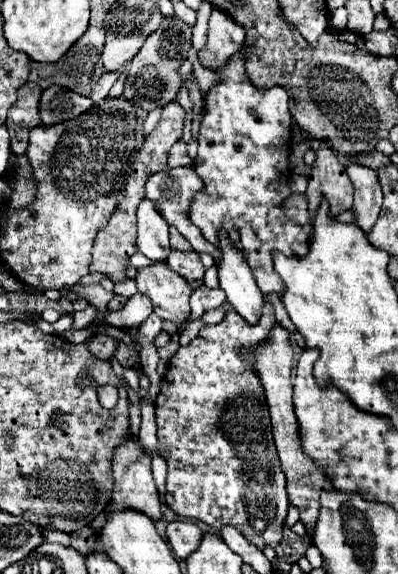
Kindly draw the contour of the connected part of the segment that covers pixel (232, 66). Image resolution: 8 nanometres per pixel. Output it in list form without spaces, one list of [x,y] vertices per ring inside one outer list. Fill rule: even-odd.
[[[243,45],[235,55],[231,55],[221,67],[213,69],[217,83],[205,95],[205,115],[199,129],[199,155],[195,159],[195,171],[205,181],[205,189],[195,195],[191,205],[191,221],[201,229],[201,233],[215,245],[217,229],[237,227],[241,233],[241,245],[247,255],[247,263],[255,275],[255,281],[263,293],[283,293],[283,281],[273,269],[271,251],[281,251],[285,255],[305,255],[309,249],[309,229],[289,223],[283,217],[279,205],[291,195],[289,191],[289,147],[291,147],[291,113],[289,95],[281,85],[269,89],[257,89],[245,73],[245,53]]]

